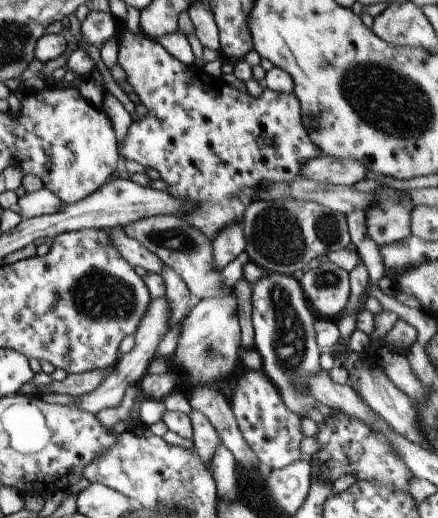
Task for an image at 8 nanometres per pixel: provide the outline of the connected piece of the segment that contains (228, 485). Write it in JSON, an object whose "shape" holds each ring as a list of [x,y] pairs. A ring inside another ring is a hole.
{"shape":[[[220,441],[218,450],[213,454],[212,466],[214,466],[214,470],[211,470],[211,473],[214,484],[216,484],[217,498],[224,502],[234,502],[236,500],[236,463],[234,455],[222,444],[222,441]]]}

